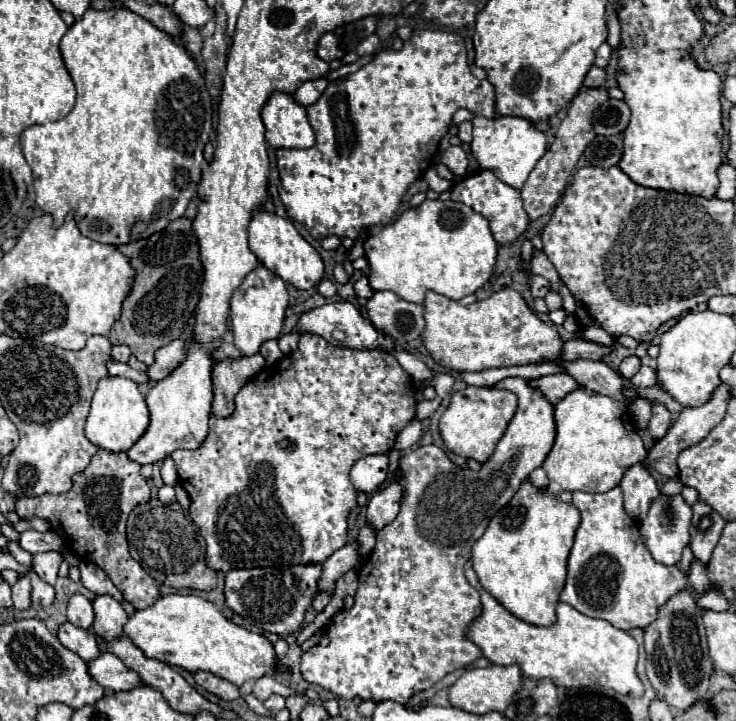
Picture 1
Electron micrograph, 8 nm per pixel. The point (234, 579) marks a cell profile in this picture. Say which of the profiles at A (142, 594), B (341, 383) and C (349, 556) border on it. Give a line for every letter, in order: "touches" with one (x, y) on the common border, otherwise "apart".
A: apart
B: touches (273, 566)
C: touches (318, 578)

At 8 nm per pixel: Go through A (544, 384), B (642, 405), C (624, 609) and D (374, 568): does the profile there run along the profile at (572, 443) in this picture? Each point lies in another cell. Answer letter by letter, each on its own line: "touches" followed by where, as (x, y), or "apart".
A: touches (567, 395)
B: touches (631, 417)
C: touches (594, 492)
D: touches (555, 435)

